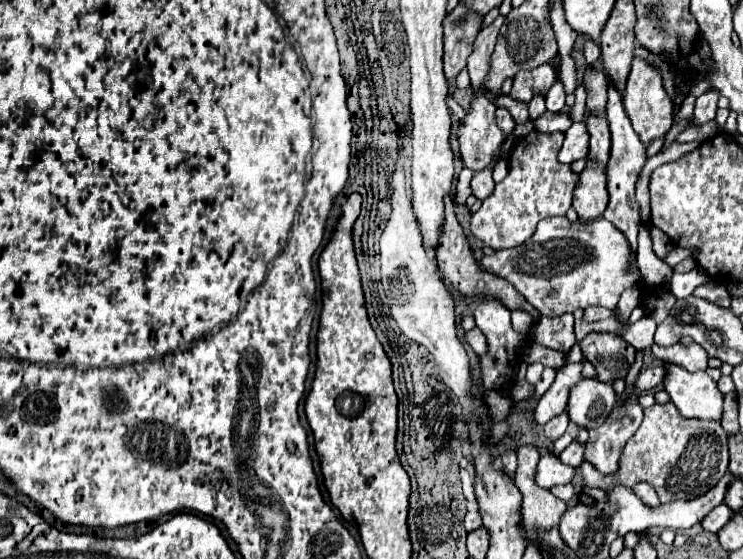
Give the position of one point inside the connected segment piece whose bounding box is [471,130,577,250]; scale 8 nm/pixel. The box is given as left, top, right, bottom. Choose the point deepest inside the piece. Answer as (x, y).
(538, 186)

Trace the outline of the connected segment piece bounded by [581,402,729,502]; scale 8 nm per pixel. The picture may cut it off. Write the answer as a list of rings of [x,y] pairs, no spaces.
[[[671,402],[645,408],[639,430],[629,438],[619,460],[619,470],[613,476],[599,474],[589,462],[581,464],[585,484],[609,490],[613,484],[627,488],[635,482],[649,482],[661,502],[673,502],[677,498],[697,498],[705,494],[727,472],[727,432],[715,420],[689,420],[683,418]]]

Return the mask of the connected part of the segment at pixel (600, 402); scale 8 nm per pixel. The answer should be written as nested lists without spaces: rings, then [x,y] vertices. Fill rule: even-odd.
[[[583,378],[569,392],[567,416],[579,428],[595,430],[599,428],[615,406],[613,386],[599,382],[597,378]]]

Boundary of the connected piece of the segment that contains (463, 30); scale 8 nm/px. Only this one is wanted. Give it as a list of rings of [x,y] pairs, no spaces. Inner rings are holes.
[[[457,6],[445,20],[443,20],[443,72],[447,80],[455,80],[455,76],[465,68],[467,56],[471,54],[471,46],[479,34],[483,18],[467,18],[467,10]]]

